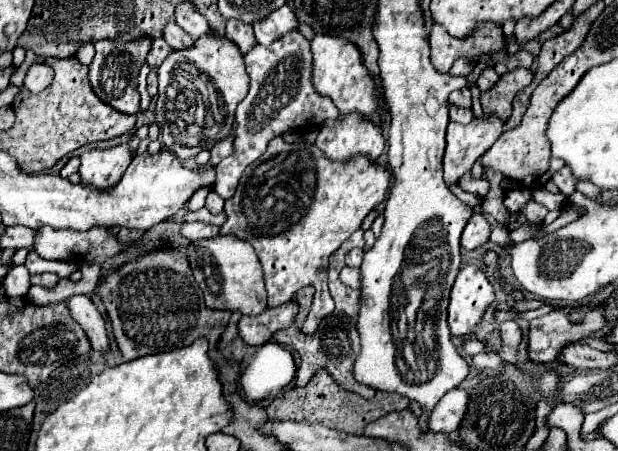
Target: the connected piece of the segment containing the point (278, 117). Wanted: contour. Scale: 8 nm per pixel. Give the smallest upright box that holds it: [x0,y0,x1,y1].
[214,31,340,199]

